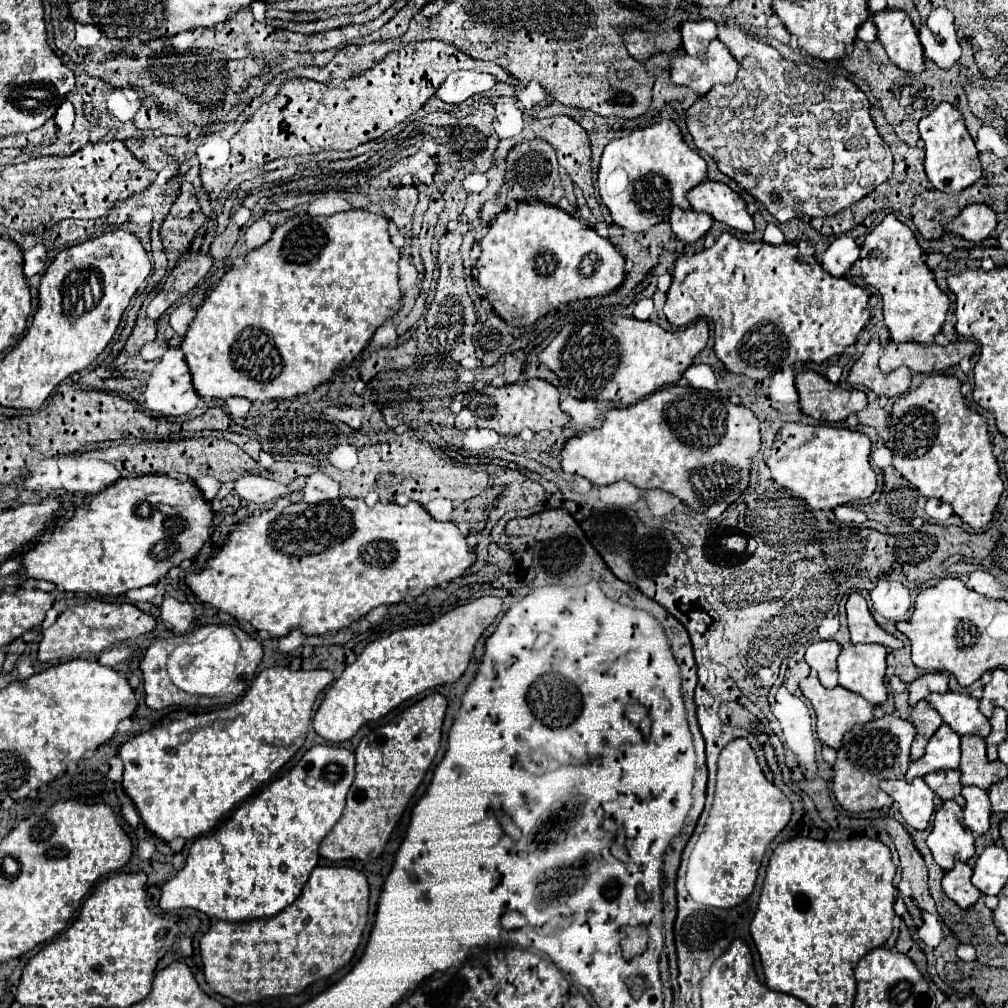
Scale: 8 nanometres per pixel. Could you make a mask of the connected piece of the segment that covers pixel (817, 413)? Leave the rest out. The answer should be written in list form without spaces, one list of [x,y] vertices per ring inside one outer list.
[[[802,370],[796,374],[796,390],[800,394],[802,412],[826,422],[846,420],[868,404],[862,390],[846,390],[814,370]]]

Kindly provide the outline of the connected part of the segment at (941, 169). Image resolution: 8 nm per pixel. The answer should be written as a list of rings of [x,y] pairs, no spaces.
[[[938,104],[934,112],[920,120],[918,128],[926,150],[926,176],[934,184],[934,188],[942,192],[960,192],[966,186],[972,186],[982,176],[982,164],[974,140],[966,130],[964,116],[952,104]]]

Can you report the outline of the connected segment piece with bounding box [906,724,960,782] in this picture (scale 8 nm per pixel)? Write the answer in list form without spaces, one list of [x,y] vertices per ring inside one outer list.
[[[942,724],[926,746],[926,754],[920,760],[910,762],[906,772],[906,782],[916,776],[926,776],[940,770],[958,770],[960,764],[960,736],[948,726]]]

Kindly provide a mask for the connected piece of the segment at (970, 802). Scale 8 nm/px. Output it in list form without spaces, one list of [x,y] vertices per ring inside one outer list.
[[[964,786],[962,796],[966,798],[964,806],[964,824],[976,834],[984,834],[990,828],[990,802],[988,792],[976,786]]]

